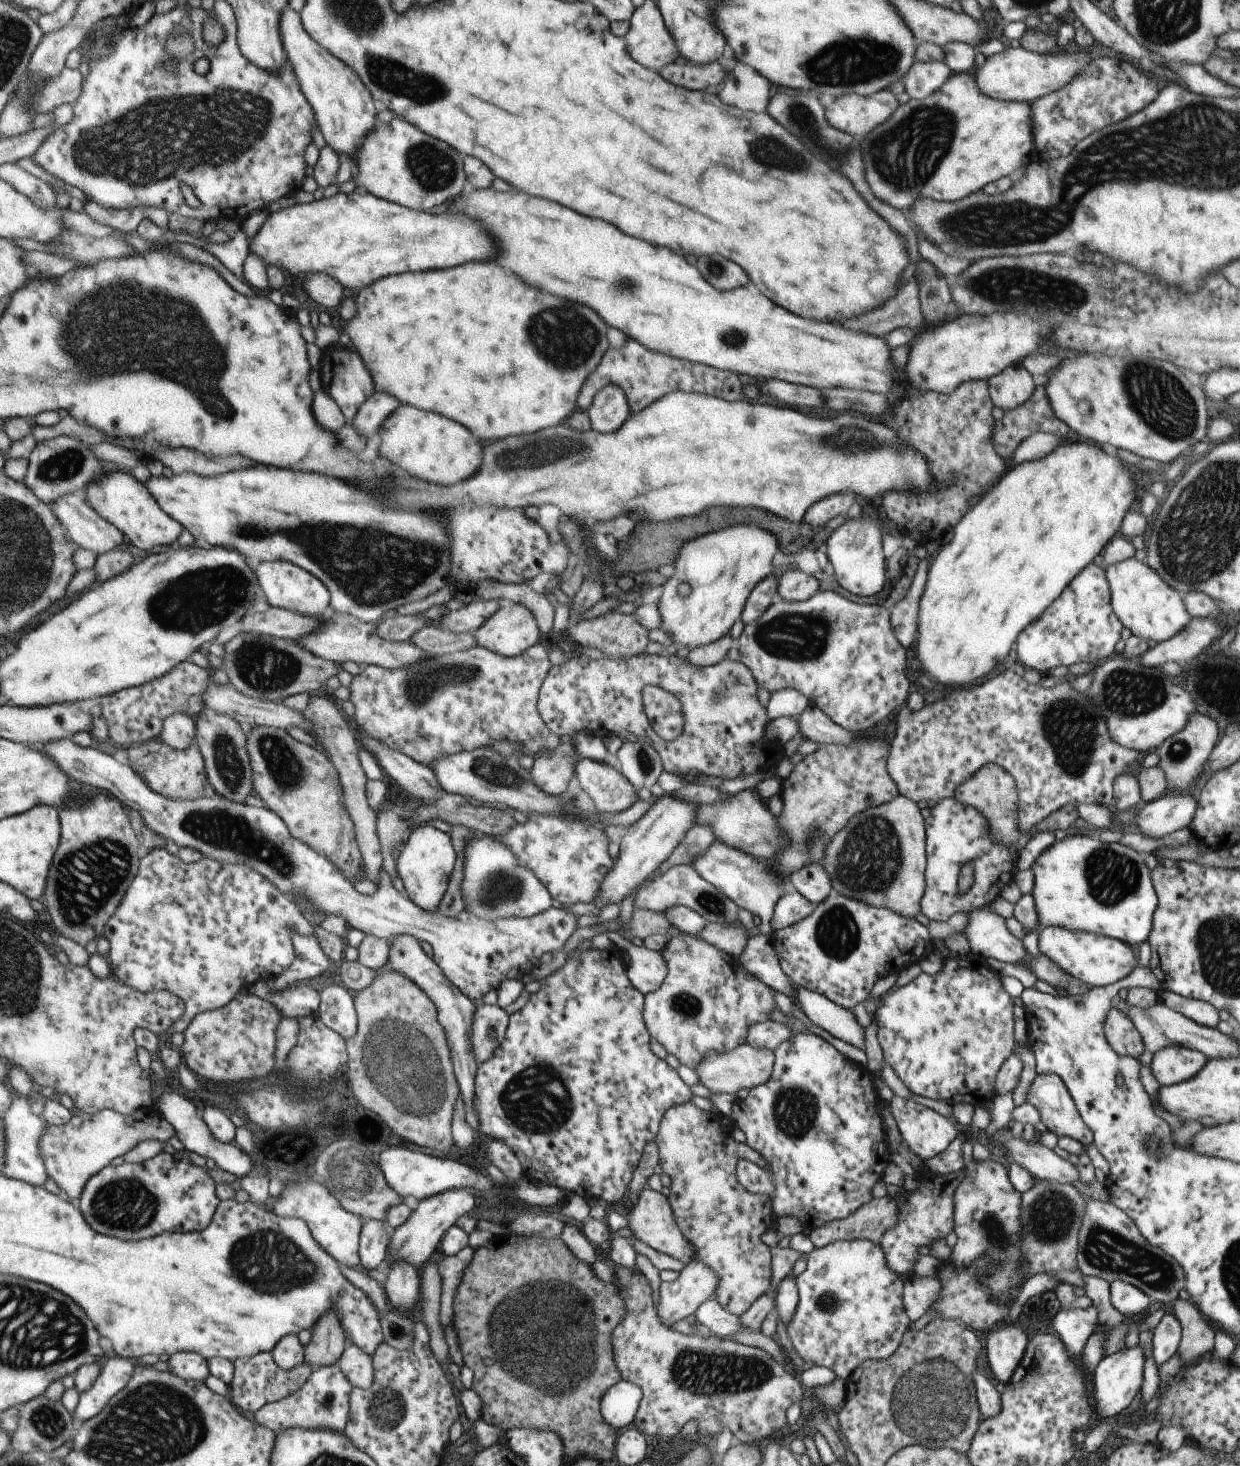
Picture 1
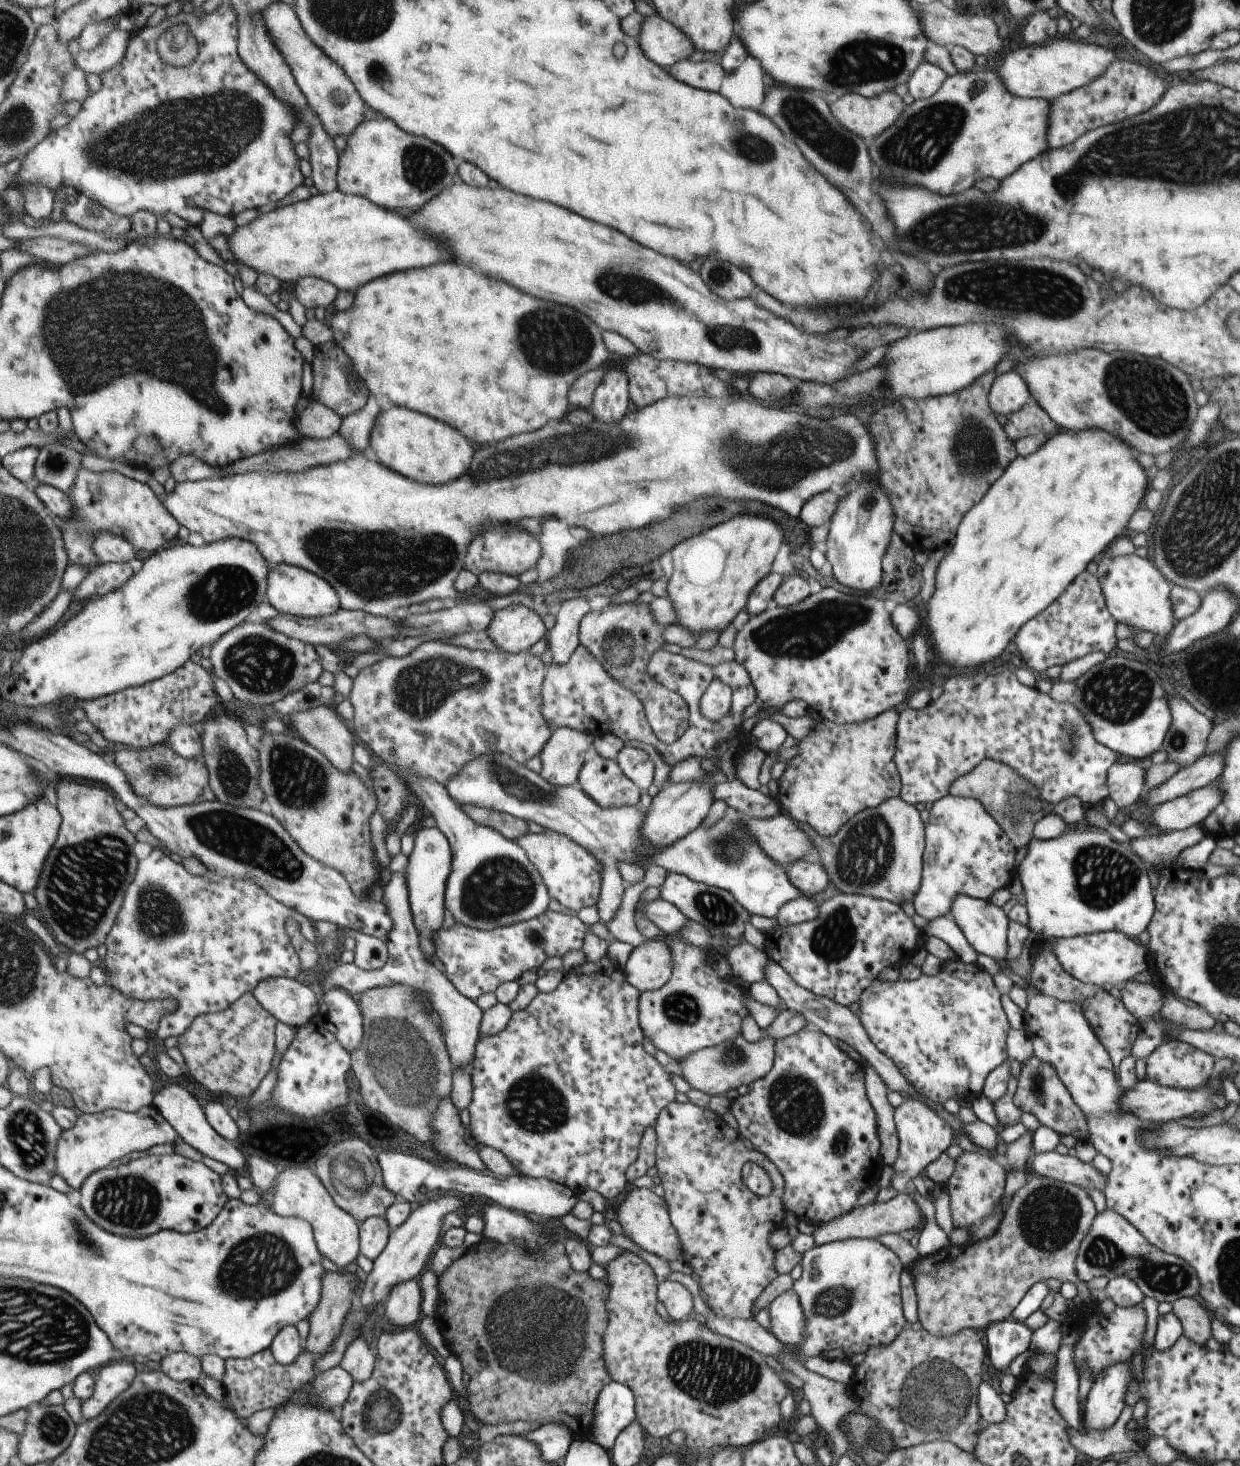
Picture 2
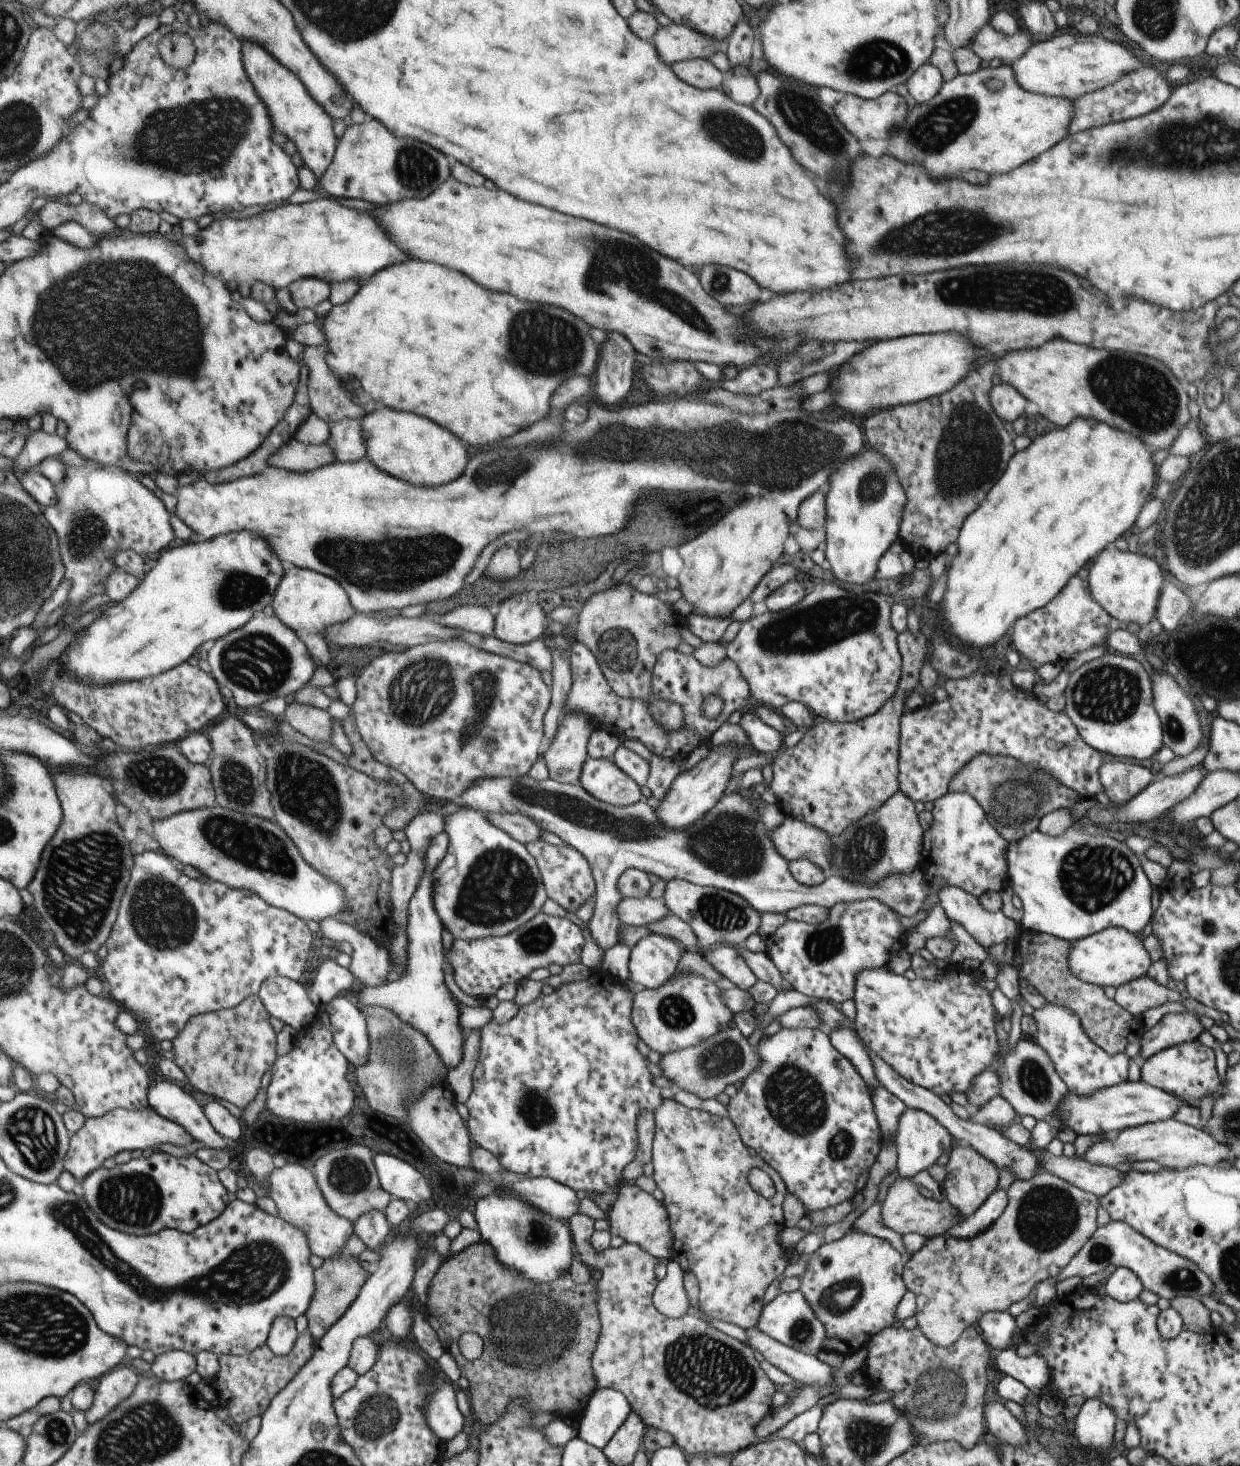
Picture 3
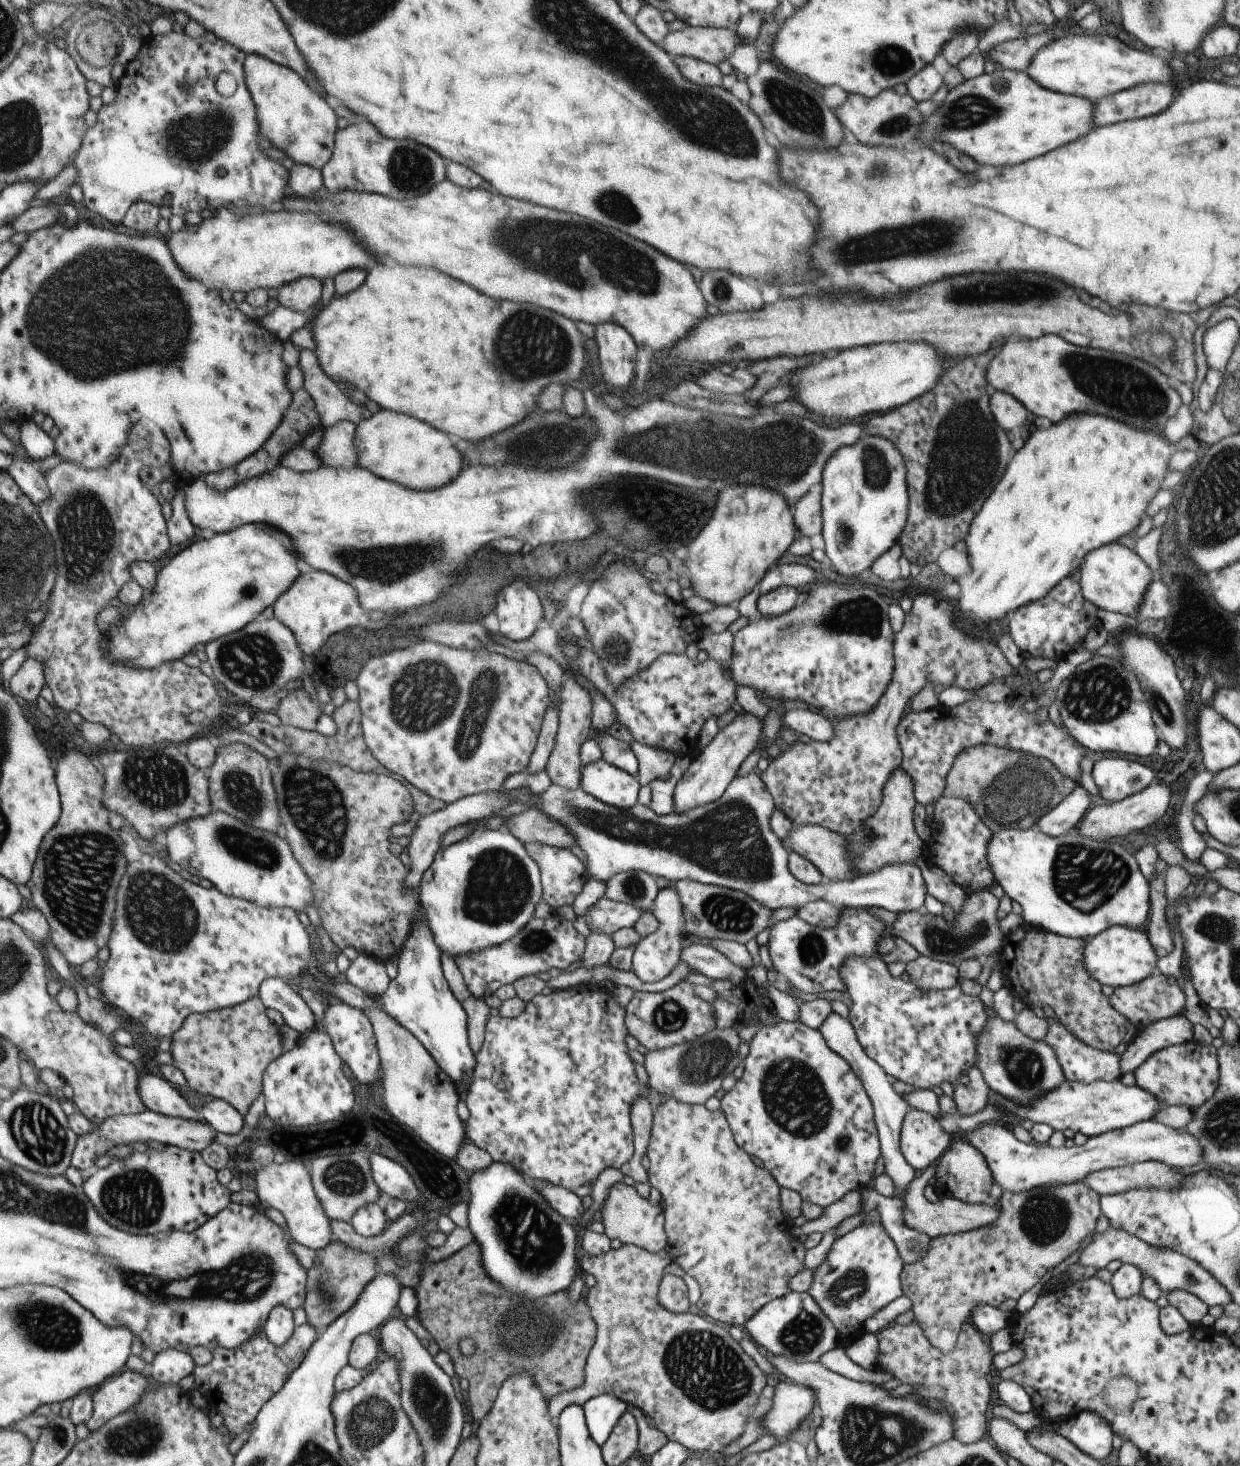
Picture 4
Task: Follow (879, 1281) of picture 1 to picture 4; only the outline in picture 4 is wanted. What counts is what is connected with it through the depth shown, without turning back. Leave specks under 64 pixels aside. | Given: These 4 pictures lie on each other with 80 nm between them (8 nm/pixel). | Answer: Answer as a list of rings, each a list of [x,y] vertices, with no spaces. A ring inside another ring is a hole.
[[[870,1210],[865,1216],[865,1220],[863,1220],[863,1224],[859,1224],[855,1230],[851,1230],[851,1232],[847,1232],[835,1239],[829,1247],[823,1262],[813,1270],[811,1286],[807,1288],[806,1293],[815,1300],[819,1310],[827,1316],[827,1320],[837,1330],[837,1347],[844,1349],[845,1346],[854,1341],[852,1339],[864,1334],[863,1321],[891,1301],[902,1296],[900,1273],[904,1267],[894,1243],[884,1232],[879,1214],[875,1210]]]

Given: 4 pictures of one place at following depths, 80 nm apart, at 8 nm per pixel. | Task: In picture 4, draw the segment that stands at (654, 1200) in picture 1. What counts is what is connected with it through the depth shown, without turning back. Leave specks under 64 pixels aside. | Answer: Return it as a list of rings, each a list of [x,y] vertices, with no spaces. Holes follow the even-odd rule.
[[[623,1182],[613,1184],[596,1218],[603,1225],[605,1236],[619,1240],[621,1245],[634,1245],[651,1254],[666,1249],[667,1238],[660,1206],[653,1206],[647,1198],[641,1198],[633,1186],[626,1186]]]

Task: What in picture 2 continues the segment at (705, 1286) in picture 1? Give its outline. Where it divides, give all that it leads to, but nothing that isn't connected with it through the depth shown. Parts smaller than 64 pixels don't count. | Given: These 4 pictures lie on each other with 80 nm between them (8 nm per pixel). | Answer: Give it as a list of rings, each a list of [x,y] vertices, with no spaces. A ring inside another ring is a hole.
[[[665,1280],[656,1285],[656,1300],[666,1307],[668,1315],[673,1321],[687,1318],[693,1311],[692,1295],[679,1282]]]

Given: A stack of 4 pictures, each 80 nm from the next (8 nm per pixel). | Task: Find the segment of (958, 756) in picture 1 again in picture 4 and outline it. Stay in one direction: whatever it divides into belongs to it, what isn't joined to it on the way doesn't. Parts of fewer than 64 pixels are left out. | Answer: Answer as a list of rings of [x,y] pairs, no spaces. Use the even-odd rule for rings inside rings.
[[[1015,694],[1009,695],[1003,701],[989,702],[986,698],[975,696],[953,708],[942,705],[919,710],[906,711],[897,724],[895,736],[901,752],[899,768],[909,774],[913,782],[914,801],[921,804],[933,804],[943,794],[945,776],[959,752],[965,752],[975,746],[995,746],[995,748],[1011,748],[1015,752],[1029,754],[1033,758],[1043,758],[1055,766],[1055,770],[1067,776],[1079,785],[1079,760],[1085,757],[1087,748],[1063,733],[1063,724],[1057,727],[1047,715],[1038,724],[1035,712],[1027,712],[1023,702],[1015,700]]]

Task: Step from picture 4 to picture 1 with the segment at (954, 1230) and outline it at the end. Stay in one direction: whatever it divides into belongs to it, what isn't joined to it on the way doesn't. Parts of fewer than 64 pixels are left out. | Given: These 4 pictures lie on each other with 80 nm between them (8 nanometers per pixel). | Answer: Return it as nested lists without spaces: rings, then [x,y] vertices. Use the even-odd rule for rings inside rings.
[[[892,1196],[871,1199],[859,1206],[851,1216],[811,1229],[809,1241],[814,1248],[851,1240],[877,1243],[883,1232],[891,1228],[891,1224],[897,1224],[899,1212],[895,1212],[895,1206],[896,1198]]]

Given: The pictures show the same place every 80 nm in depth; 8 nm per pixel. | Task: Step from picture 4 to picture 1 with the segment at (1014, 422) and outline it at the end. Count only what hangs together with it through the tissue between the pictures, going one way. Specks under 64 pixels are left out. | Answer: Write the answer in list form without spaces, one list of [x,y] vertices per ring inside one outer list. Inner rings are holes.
[[[1009,365],[986,379],[992,407],[1011,411],[1031,396],[1037,385],[1036,377],[1019,365]]]

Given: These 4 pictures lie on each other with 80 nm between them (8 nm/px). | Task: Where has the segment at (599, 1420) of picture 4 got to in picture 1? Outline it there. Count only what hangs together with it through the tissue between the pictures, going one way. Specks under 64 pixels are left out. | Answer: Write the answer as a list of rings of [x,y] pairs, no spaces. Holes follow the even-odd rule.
[[[625,1380],[615,1382],[601,1396],[599,1402],[601,1418],[607,1422],[607,1426],[617,1431],[622,1430],[624,1426],[630,1426],[641,1396],[639,1386]]]

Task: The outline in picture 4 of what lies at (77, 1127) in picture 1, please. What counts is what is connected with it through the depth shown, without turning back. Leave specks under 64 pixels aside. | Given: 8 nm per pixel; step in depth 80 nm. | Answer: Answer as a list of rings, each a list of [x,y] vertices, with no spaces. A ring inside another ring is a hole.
[[[150,1109],[139,1112],[139,1114],[115,1114],[107,1120],[103,1120],[101,1124],[93,1123],[93,1130],[89,1134],[81,1134],[77,1138],[77,1144],[75,1144],[75,1150],[71,1156],[71,1166],[75,1166],[81,1171],[87,1170],[91,1166],[95,1166],[97,1158],[111,1154],[113,1148],[129,1146],[135,1142],[147,1144],[149,1140],[160,1142],[166,1146],[177,1146],[185,1148],[185,1150],[201,1152],[215,1142],[215,1133],[213,1126],[206,1121],[197,1122],[197,1120],[187,1120],[187,1118],[173,1118]]]

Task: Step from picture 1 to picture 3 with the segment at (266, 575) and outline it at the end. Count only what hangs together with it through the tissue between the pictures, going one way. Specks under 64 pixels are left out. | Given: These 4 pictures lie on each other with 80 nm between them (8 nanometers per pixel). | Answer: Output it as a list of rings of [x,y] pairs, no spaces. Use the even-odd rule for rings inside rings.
[[[286,565],[286,576],[283,576],[282,584],[279,584],[278,592],[274,593],[271,606],[276,616],[305,644],[306,652],[311,654],[316,666],[325,668],[329,665],[330,655],[328,646],[323,642],[323,632],[333,624],[350,619],[356,612],[351,608],[346,590],[337,581],[291,565]]]

